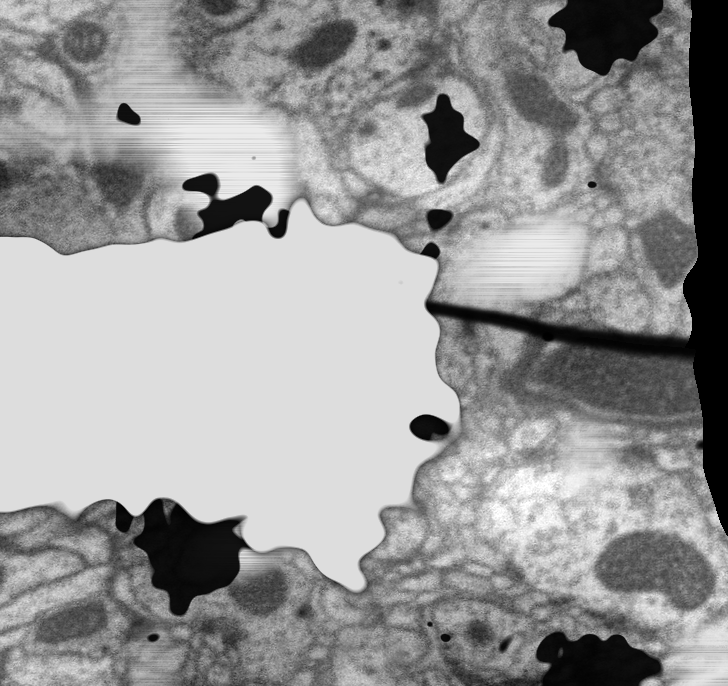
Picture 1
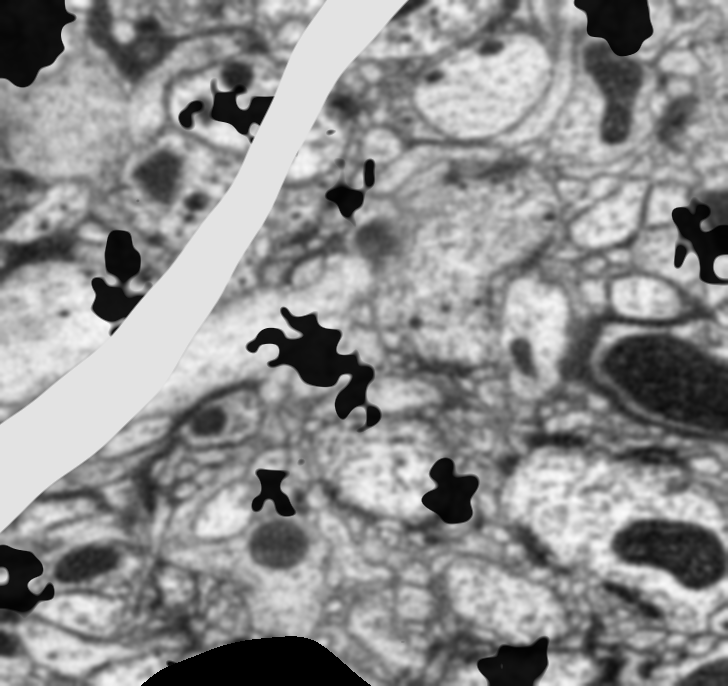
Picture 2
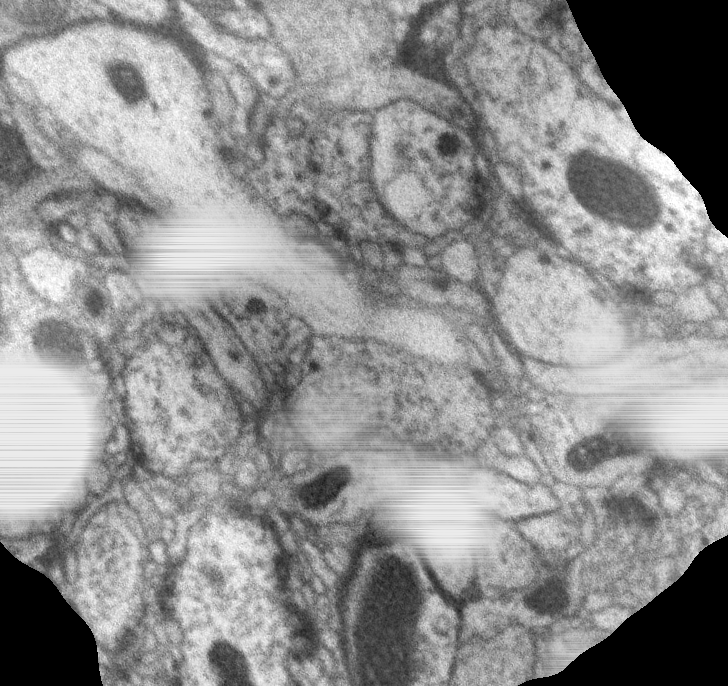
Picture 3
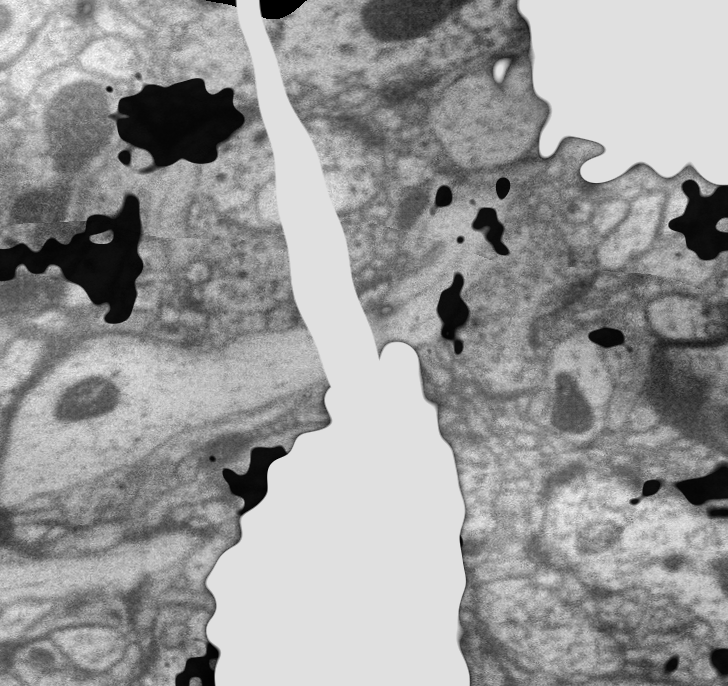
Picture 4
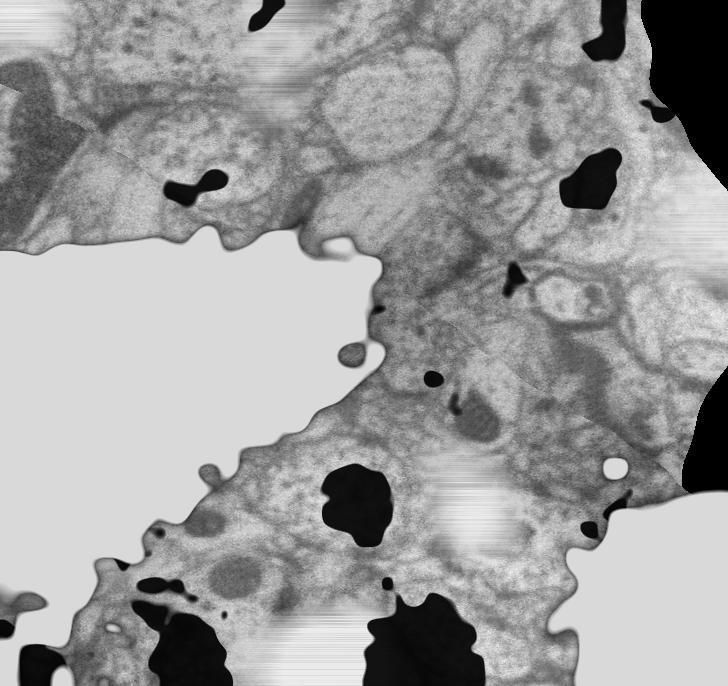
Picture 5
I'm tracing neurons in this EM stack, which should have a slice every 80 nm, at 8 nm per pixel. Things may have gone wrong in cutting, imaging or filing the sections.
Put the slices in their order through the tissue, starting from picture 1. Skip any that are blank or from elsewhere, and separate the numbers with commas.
1, 2, 3, 4, 5

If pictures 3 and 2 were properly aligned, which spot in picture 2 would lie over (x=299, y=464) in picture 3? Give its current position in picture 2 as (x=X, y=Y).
(x=493, y=384)

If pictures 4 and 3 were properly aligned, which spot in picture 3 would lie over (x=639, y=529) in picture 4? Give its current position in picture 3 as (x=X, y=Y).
(x=238, y=607)

